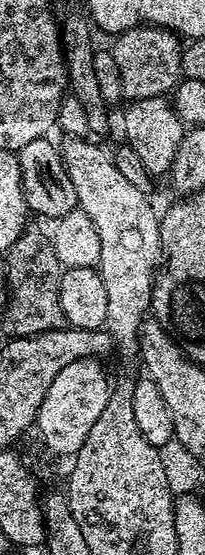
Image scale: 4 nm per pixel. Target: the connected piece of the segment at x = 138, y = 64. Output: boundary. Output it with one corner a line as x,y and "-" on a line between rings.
142,23
118,33
114,40
115,45
110,45
109,51
113,54
113,62
117,62
123,95
128,101
174,93
183,70
183,48
176,33
169,28
158,28
156,24

